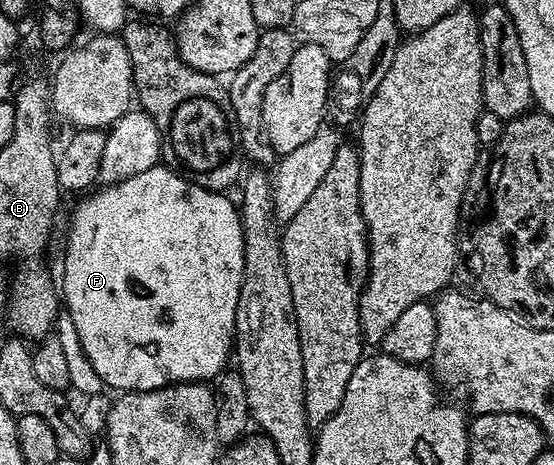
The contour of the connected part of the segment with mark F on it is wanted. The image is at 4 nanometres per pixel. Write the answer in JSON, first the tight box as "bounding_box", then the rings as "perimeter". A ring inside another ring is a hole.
{"bounding_box":[60,166,244,394],"perimeter":[[[165,166],[149,168],[129,176],[119,184],[99,187],[90,195],[85,197],[87,200],[75,210],[70,220],[70,233],[66,236],[66,257],[62,260],[60,296],[64,301],[64,311],[72,318],[72,326],[76,326],[76,334],[80,334],[80,346],[84,346],[88,362],[92,362],[92,370],[100,374],[107,389],[119,388],[117,391],[122,394],[151,392],[157,388],[167,388],[170,384],[210,382],[220,377],[227,367],[226,359],[232,356],[236,306],[240,302],[240,286],[244,278],[242,217],[235,201],[233,204],[229,195],[191,184],[186,177]]]}

